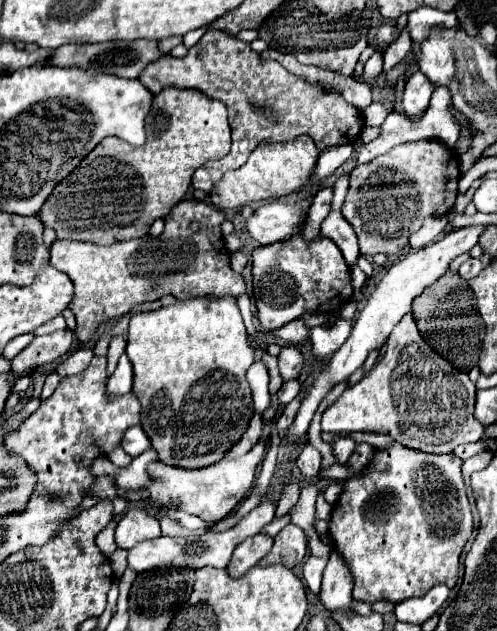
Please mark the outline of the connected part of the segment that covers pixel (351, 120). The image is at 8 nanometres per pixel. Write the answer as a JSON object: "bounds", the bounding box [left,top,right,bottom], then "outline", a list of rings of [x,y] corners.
{"bounds":[139,30,363,192],"outline":[[[209,30],[185,58],[165,56],[145,68],[139,78],[153,94],[163,88],[195,88],[209,98],[221,100],[229,110],[229,126],[233,130],[233,146],[223,160],[211,160],[193,174],[193,188],[211,192],[213,184],[227,170],[239,168],[249,154],[263,142],[289,142],[297,136],[311,136],[317,150],[353,144],[363,130],[363,112],[351,108],[343,96],[323,84],[309,84],[287,72],[277,62],[263,62],[247,42],[235,40],[221,30]]]}

